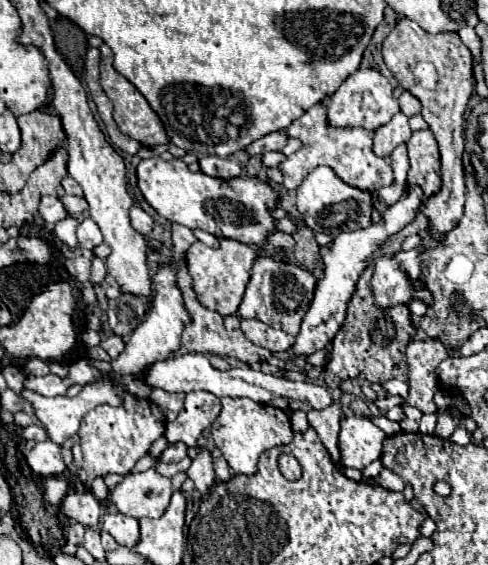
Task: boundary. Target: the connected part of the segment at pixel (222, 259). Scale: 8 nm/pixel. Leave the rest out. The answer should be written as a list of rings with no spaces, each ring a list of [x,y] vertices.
[[[219,237],[219,247],[207,247],[205,243],[195,241],[185,253],[185,259],[187,259],[187,269],[193,279],[193,289],[199,303],[211,311],[217,311],[223,317],[235,315],[243,299],[245,285],[249,281],[249,271],[255,257],[257,257],[257,249],[253,245],[245,245],[235,239]]]

